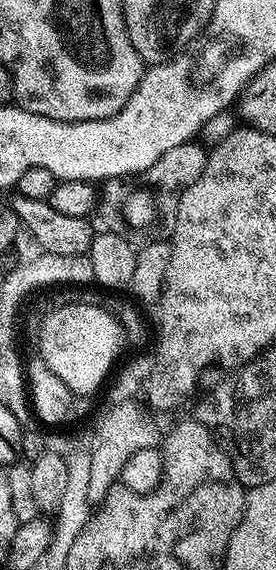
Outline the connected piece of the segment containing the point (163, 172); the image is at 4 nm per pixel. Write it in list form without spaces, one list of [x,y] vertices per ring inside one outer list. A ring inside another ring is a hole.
[[[199,141],[183,142],[178,148],[170,148],[170,152],[154,160],[154,164],[142,172],[107,179],[98,196],[98,215],[104,225],[101,227],[133,244],[171,239],[178,220],[178,200],[182,200],[182,192],[202,176],[208,155],[209,151]]]

